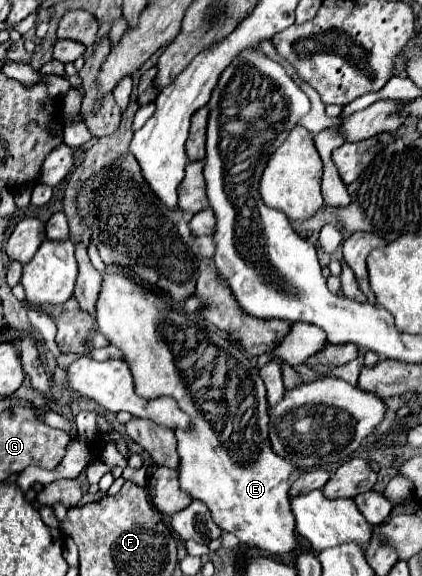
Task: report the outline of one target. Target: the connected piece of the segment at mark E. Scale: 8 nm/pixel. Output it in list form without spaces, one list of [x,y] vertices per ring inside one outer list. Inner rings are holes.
[[[82,243],[76,245],[76,261],[78,261],[80,273],[76,279],[74,297],[80,309],[84,309],[94,321],[98,319],[98,331],[124,353],[124,361],[128,363],[134,375],[136,393],[140,393],[140,397],[144,399],[172,397],[176,399],[178,407],[190,417],[190,427],[186,431],[182,429],[172,431],[168,427],[154,423],[152,419],[132,417],[126,423],[128,437],[136,441],[144,451],[148,451],[154,463],[166,465],[172,469],[178,467],[180,487],[186,493],[190,493],[194,499],[200,499],[202,503],[206,503],[214,523],[220,529],[234,533],[240,539],[240,543],[248,543],[252,547],[258,547],[274,555],[282,555],[296,549],[298,537],[294,531],[294,517],[288,501],[290,475],[296,471],[296,465],[276,455],[270,447],[266,387],[258,371],[252,367],[250,359],[242,353],[242,349],[236,343],[226,339],[214,325],[208,325],[196,315],[176,313],[162,295],[146,291],[144,287],[136,285],[128,277],[118,273],[106,273],[102,283],[102,273],[98,273],[92,267],[86,255],[86,245]]]

